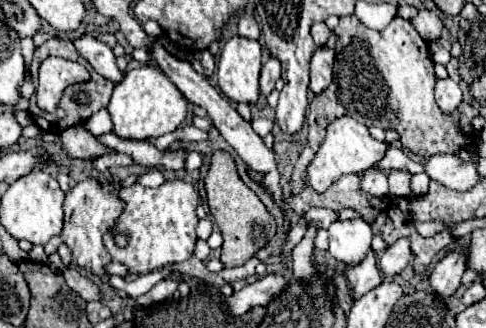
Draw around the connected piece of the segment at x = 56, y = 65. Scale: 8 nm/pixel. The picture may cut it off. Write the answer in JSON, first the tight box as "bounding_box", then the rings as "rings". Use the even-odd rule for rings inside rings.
{"bounding_box":[37,57,89,111],"rings":[[[47,57],[39,69],[39,87],[37,87],[37,105],[43,111],[55,111],[59,107],[63,89],[89,81],[89,71],[69,59]]]}

